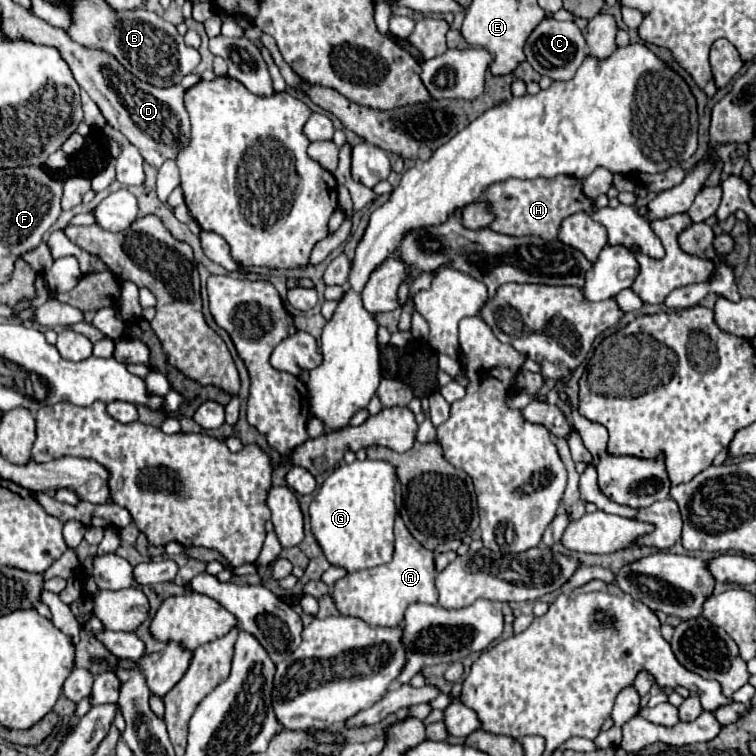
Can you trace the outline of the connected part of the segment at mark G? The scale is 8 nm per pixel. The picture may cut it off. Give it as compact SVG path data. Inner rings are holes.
M382 460L340 464L310 504L310 526L326 560L346 572L374 568L392 560L394 550L394 482L396 470Z

